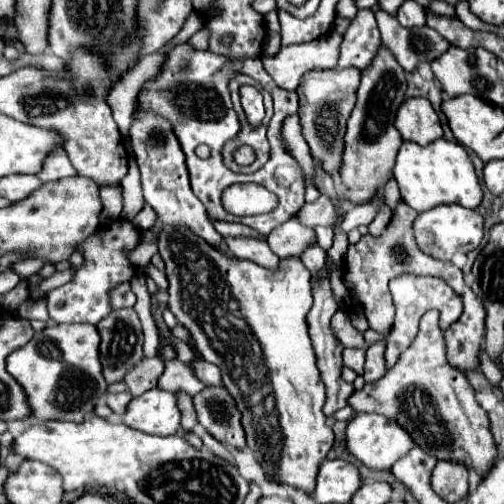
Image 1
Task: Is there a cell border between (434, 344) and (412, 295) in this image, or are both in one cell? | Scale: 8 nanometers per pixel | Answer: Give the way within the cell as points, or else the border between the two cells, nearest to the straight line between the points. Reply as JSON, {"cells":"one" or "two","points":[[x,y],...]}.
{"cells":"two","points":[[398,360],[416,339],[420,320],[422,316],[426,315],[426,312],[433,309],[439,312],[439,327],[444,332]]}

